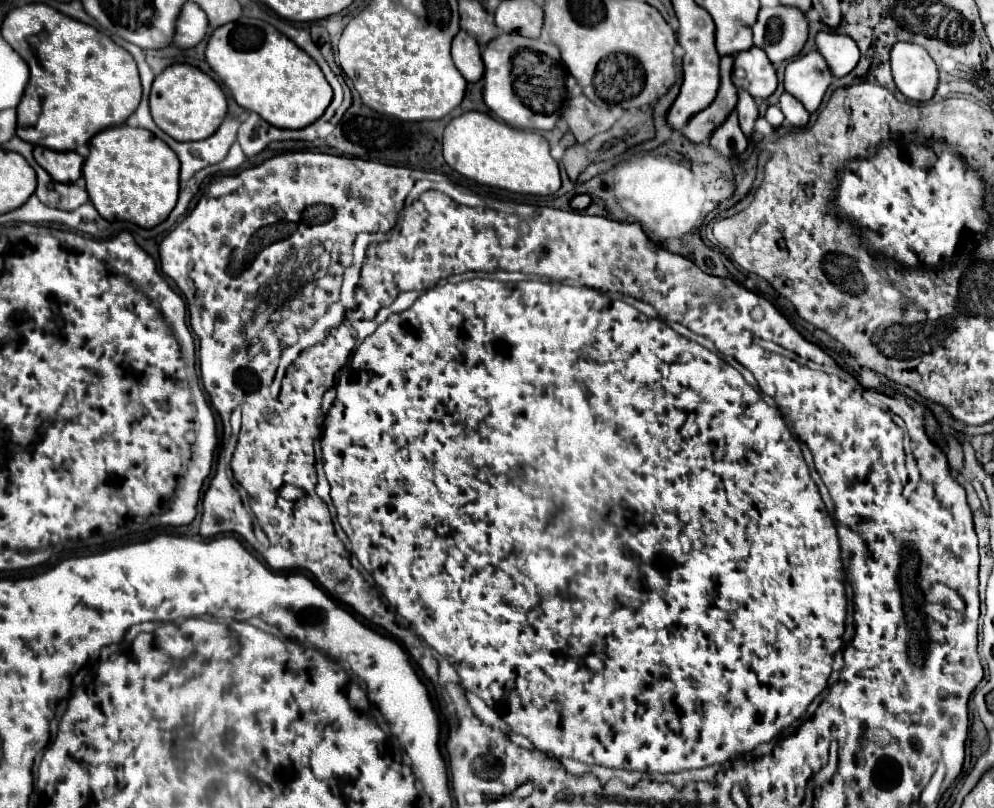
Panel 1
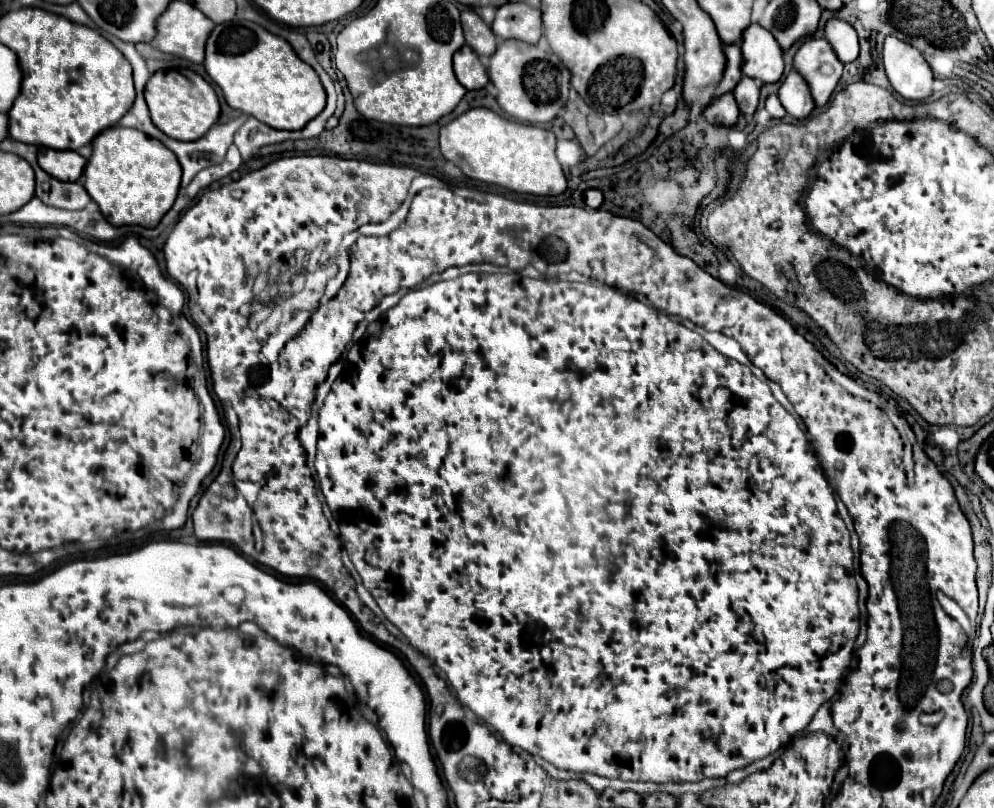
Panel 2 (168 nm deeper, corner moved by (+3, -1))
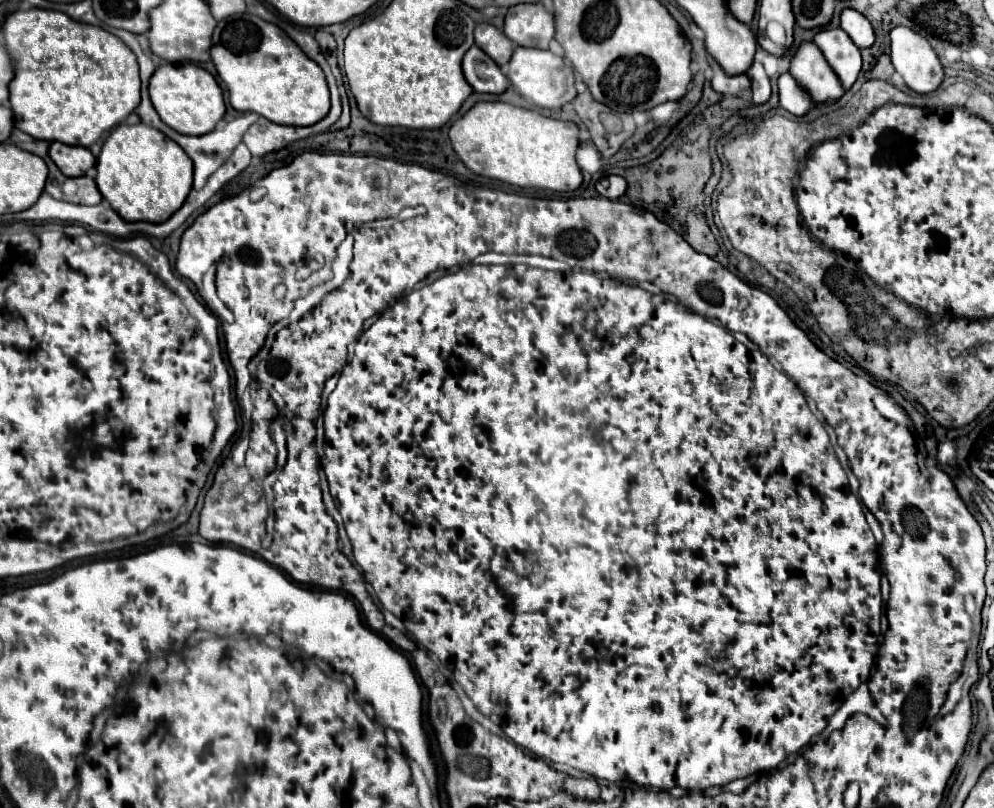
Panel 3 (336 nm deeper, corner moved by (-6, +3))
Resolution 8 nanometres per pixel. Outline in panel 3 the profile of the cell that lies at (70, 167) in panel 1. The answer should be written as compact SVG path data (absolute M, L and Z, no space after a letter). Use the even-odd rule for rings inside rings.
M57 141L51 143L49 157L61 169L61 173L69 177L85 175L95 165L95 157L87 147L71 147Z

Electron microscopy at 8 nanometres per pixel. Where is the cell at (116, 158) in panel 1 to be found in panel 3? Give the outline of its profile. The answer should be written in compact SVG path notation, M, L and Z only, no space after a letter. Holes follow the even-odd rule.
M143 123L117 125L103 143L95 171L101 195L125 221L167 221L183 205L193 183L193 163L187 153L161 131Z

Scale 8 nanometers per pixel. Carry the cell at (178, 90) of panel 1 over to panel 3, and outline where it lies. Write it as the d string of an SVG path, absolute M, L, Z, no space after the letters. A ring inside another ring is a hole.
M165 63L163 67L159 67L151 77L149 95L159 117L169 127L173 127L183 135L205 135L213 131L217 121L221 121L225 115L223 91L217 85L215 77L193 63L181 63L181 65Z

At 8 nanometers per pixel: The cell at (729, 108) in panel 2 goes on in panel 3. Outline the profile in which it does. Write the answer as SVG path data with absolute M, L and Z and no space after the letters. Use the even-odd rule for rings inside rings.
M709 57L709 63L711 63L711 67L713 67L711 85L713 85L713 89L715 89L719 95L723 95L723 97L739 97L741 91L745 91L745 89L751 87L747 75L733 75L733 77L731 77L731 75L725 75L711 57Z

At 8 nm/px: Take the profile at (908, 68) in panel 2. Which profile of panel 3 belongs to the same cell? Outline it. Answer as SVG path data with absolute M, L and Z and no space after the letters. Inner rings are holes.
M895 27L891 31L891 61L895 71L905 79L905 85L909 89L913 89L915 93L933 93L941 81L943 81L943 67L939 63L939 57L935 55L933 47L929 45L929 41L925 37L921 37L919 33L907 29L907 27Z

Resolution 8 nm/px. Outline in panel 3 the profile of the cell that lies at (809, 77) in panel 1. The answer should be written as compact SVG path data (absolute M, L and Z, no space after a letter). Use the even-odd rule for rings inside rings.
M823 29L813 37L813 43L821 49L823 57L839 77L847 91L861 69L861 53L843 29Z

